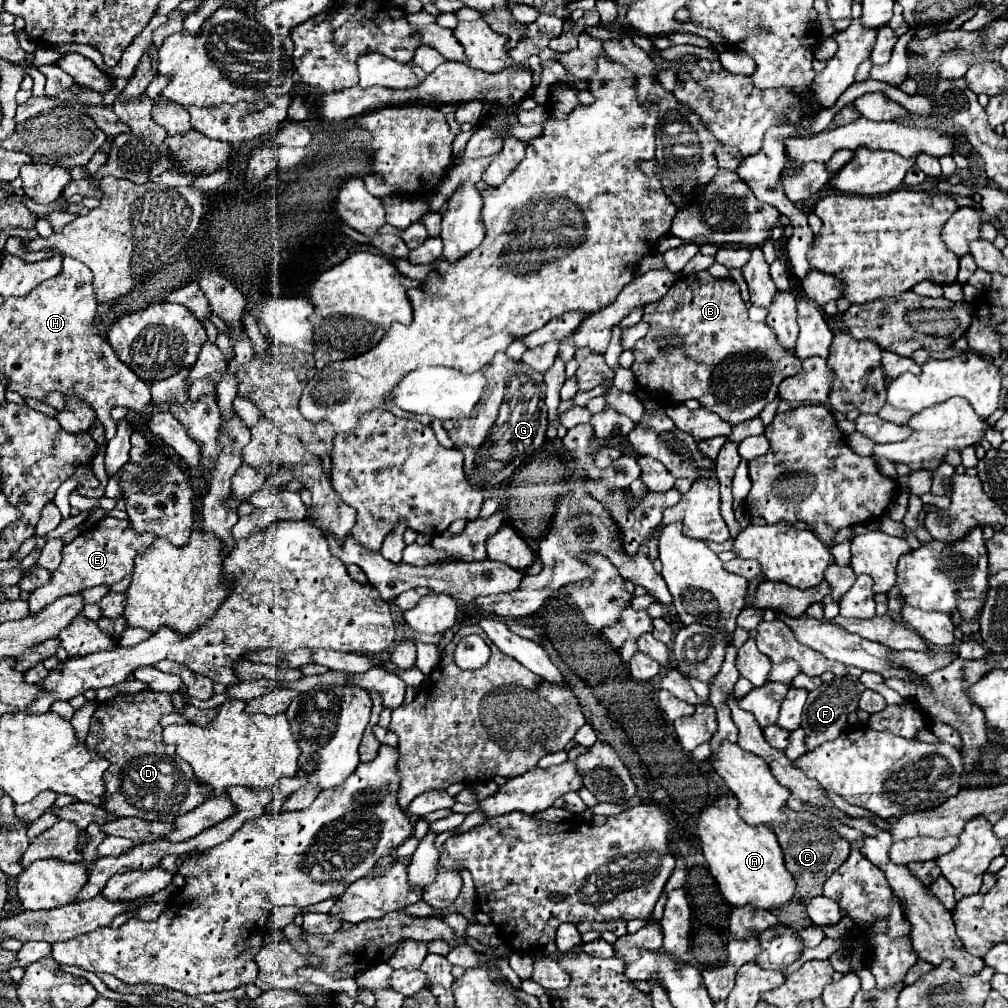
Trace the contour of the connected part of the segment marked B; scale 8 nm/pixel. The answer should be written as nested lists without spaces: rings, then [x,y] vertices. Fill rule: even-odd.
[[[709,272],[683,276],[667,292],[667,296],[645,306],[643,322],[649,322],[649,334],[645,334],[645,338],[637,340],[633,346],[635,360],[631,364],[631,372],[649,398],[663,406],[673,402],[681,404],[695,398],[705,410],[715,412],[721,420],[735,426],[755,418],[765,404],[777,398],[779,382],[801,370],[799,358],[779,346],[773,330],[767,324],[755,324],[749,320],[739,284],[731,278],[713,278]]]

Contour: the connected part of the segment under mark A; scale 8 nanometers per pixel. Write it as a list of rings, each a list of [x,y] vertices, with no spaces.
[[[719,796],[701,812],[697,820],[697,836],[701,840],[709,872],[717,880],[721,894],[731,906],[751,904],[753,908],[773,910],[791,900],[795,882],[785,868],[783,854],[773,830],[767,826],[749,826],[743,822],[737,814],[737,800],[733,796]]]

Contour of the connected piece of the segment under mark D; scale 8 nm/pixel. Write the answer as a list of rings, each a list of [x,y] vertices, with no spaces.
[[[139,692],[139,694],[117,694],[105,702],[97,704],[97,710],[91,718],[91,728],[87,734],[87,746],[97,750],[107,762],[109,768],[103,774],[105,786],[107,786],[107,798],[105,798],[105,810],[117,816],[137,816],[141,820],[163,820],[173,822],[177,816],[191,812],[199,804],[203,804],[211,794],[209,786],[201,786],[197,782],[191,766],[183,762],[173,746],[167,746],[161,738],[163,728],[159,726],[161,716],[175,712],[175,706],[171,704],[171,696],[165,692]]]

